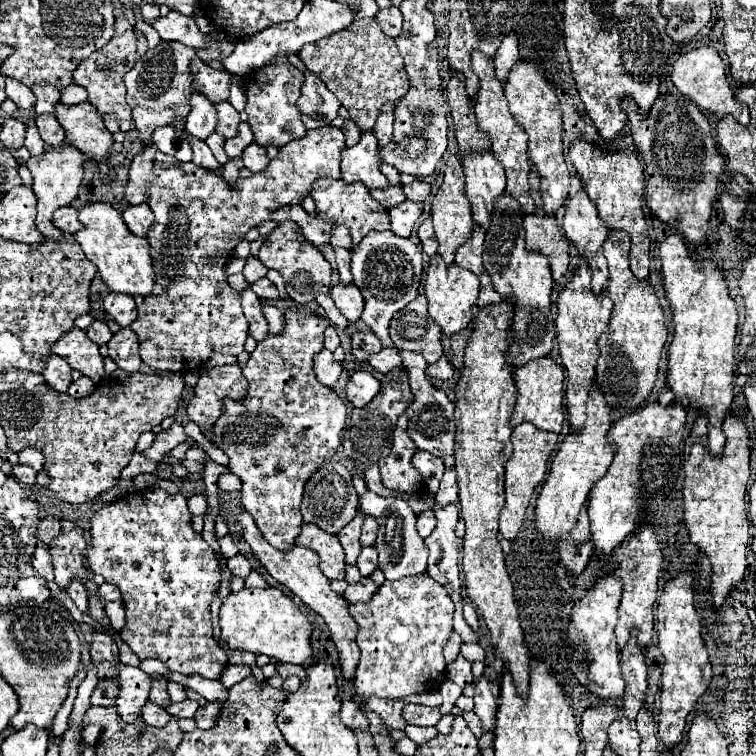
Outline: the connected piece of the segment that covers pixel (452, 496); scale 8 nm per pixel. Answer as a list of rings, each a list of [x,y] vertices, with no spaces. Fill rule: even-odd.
[[[446,466],[442,482],[440,482],[440,490],[436,492],[436,502],[446,506],[450,502],[458,500],[458,484],[456,484],[456,470],[454,466]]]

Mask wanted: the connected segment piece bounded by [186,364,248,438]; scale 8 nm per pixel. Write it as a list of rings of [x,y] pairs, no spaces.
[[[238,364],[234,366],[214,366],[202,372],[194,398],[188,404],[188,418],[196,422],[206,438],[212,436],[212,424],[222,412],[222,398],[244,398],[248,390],[248,380],[242,376]]]

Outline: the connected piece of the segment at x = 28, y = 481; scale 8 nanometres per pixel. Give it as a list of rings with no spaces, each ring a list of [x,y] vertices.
[[[20,462],[14,464],[12,466],[12,476],[16,476],[16,480],[20,480],[26,486],[34,486],[36,484],[36,472],[28,464],[20,464]]]

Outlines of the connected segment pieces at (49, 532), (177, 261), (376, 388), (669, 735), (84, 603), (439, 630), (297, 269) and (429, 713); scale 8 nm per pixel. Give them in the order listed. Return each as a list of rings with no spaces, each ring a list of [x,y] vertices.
[[[46,516],[38,524],[38,540],[42,544],[52,544],[52,540],[60,534],[60,520],[54,516]]]
[[[332,124],[308,130],[304,138],[292,140],[280,148],[278,158],[270,160],[264,172],[250,178],[238,178],[232,188],[218,172],[196,166],[194,162],[180,162],[174,156],[160,152],[156,144],[146,144],[144,150],[134,156],[126,186],[126,200],[130,204],[146,202],[156,218],[148,232],[156,284],[152,294],[144,298],[142,306],[138,306],[138,318],[130,326],[140,340],[140,358],[144,364],[164,372],[196,372],[198,366],[206,364],[210,354],[222,352],[240,356],[244,352],[248,320],[242,314],[238,292],[226,282],[224,266],[228,264],[234,248],[244,240],[246,232],[256,226],[256,222],[270,220],[272,212],[286,204],[300,204],[300,200],[310,194],[314,180],[326,176],[340,178],[340,152],[344,146],[342,130]]]
[[[358,370],[350,376],[348,386],[346,386],[346,396],[354,406],[364,406],[368,404],[378,392],[380,392],[380,380],[374,378],[372,372]]]
[[[682,572],[672,582],[666,584],[656,608],[656,632],[658,632],[658,648],[664,654],[658,738],[664,742],[668,750],[672,750],[682,740],[686,718],[692,712],[698,698],[708,690],[708,678],[710,678],[710,660],[704,648],[704,640],[700,636],[700,620],[692,598],[692,574]]]
[[[72,578],[72,580],[70,580],[70,584],[66,586],[66,592],[68,592],[68,596],[74,600],[74,604],[76,604],[82,612],[88,610],[88,594],[86,594],[84,584],[82,584],[78,578]]]
[[[428,574],[406,576],[396,582],[386,580],[372,600],[350,604],[350,614],[358,624],[356,644],[362,652],[354,676],[358,696],[404,698],[440,688],[446,678],[442,648],[454,632],[454,602],[442,584]]]
[[[288,220],[280,222],[280,226],[262,244],[258,258],[266,268],[274,268],[274,270],[278,270],[282,274],[282,278],[286,282],[288,296],[298,304],[312,302],[318,292],[326,292],[326,294],[330,292],[332,266],[316,246],[308,244],[308,240],[304,238],[302,228],[298,224],[292,224]]]
[[[406,704],[402,710],[402,718],[406,720],[406,724],[416,724],[416,726],[436,726],[440,716],[442,714],[438,708],[422,704]]]

